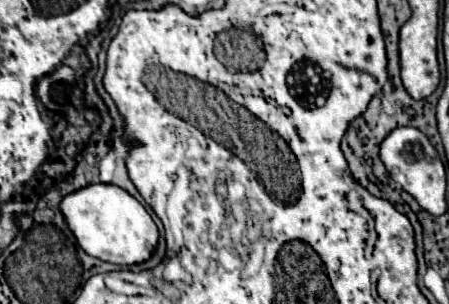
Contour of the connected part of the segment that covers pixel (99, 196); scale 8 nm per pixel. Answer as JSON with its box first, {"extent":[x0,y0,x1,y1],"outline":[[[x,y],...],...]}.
{"extent":[59,185,157,265],"outline":[[[87,185],[79,191],[65,195],[59,203],[59,211],[71,233],[75,235],[79,247],[101,261],[117,265],[133,265],[147,261],[157,247],[157,225],[153,223],[147,209],[131,197],[125,189],[117,185]]]}

